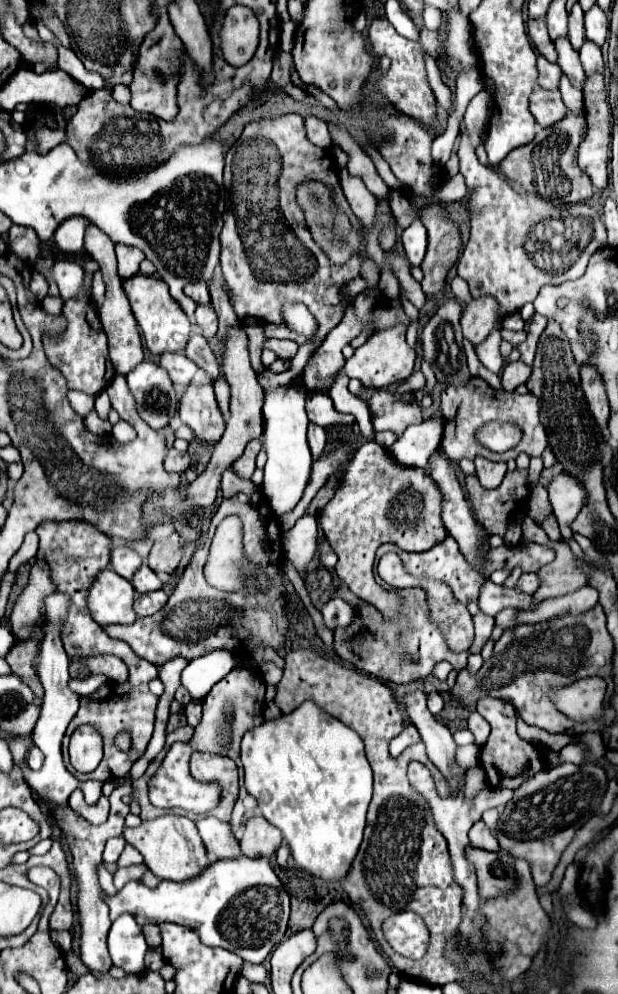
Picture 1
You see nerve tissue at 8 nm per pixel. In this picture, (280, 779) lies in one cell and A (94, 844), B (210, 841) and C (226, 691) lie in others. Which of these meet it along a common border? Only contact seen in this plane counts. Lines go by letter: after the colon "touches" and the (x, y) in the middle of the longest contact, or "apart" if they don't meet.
A: apart
B: apart
C: touches (240, 751)

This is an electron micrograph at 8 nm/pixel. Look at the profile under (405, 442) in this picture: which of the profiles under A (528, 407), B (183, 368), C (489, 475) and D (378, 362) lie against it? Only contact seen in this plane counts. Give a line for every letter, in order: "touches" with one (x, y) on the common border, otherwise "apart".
A: touches (443, 429)
B: apart
C: apart
D: apart

